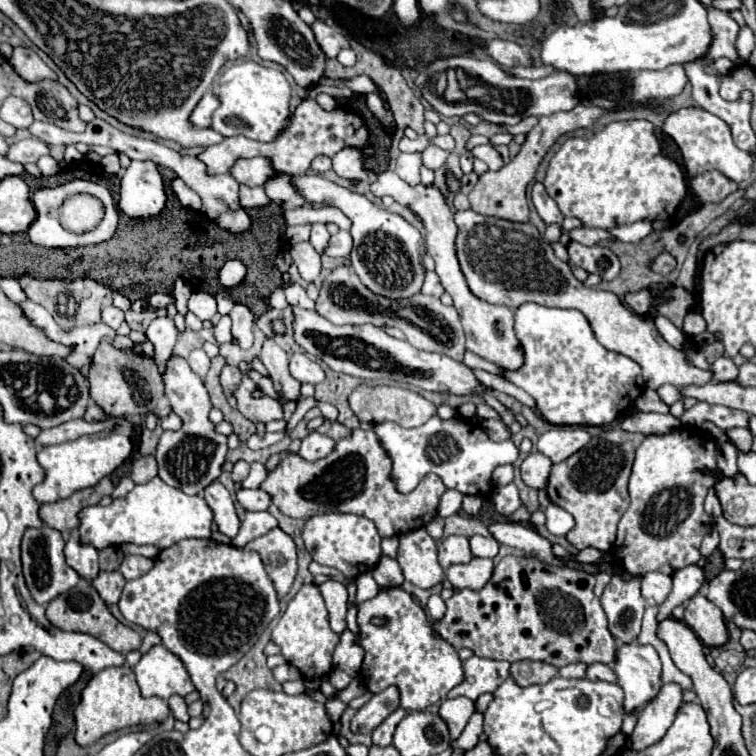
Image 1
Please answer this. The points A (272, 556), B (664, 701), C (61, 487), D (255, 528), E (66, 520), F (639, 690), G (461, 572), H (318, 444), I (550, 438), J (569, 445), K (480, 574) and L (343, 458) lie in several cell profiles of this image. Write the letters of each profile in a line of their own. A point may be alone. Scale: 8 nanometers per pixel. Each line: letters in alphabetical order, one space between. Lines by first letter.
A
B
C
D
E
F
G K
H
I J
L

